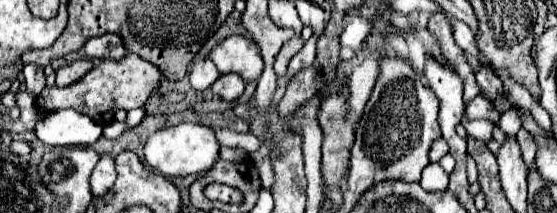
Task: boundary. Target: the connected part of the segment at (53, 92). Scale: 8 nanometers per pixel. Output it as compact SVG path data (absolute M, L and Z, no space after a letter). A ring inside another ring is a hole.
M127 54L121 60L101 60L95 64L95 68L81 78L79 82L65 86L65 88L45 88L39 96L37 96L37 108L41 112L55 112L55 110L63 110L63 108L73 108L79 110L83 114L87 114L101 126L113 122L113 116L119 108L125 110L133 110L133 108L143 108L145 100L149 98L149 94L157 88L161 80L161 72L159 68L155 68L153 64L141 60L135 54Z

